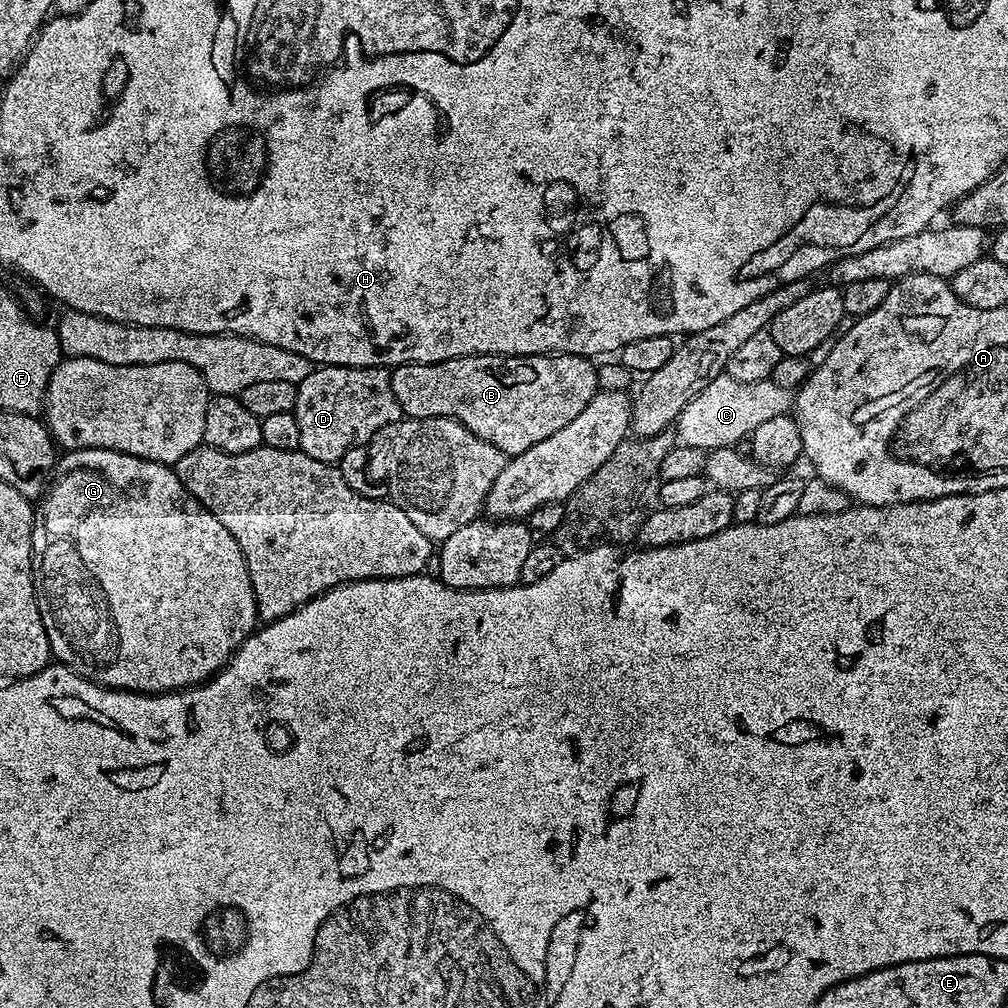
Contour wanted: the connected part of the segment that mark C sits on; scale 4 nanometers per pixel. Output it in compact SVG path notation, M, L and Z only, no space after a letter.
M721 374L710 381L682 410L674 428L680 431L679 443L711 450L731 448L743 436L751 436L762 422L775 416L786 416L793 411L793 390L782 390L774 381L734 382L727 374Z

